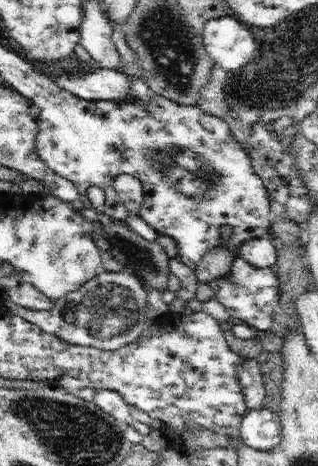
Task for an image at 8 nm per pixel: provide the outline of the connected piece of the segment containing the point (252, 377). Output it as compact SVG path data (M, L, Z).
M256 359L246 360L244 368L238 372L238 381L242 388L246 407L258 410L264 406L266 400L265 385L261 376L261 369Z

